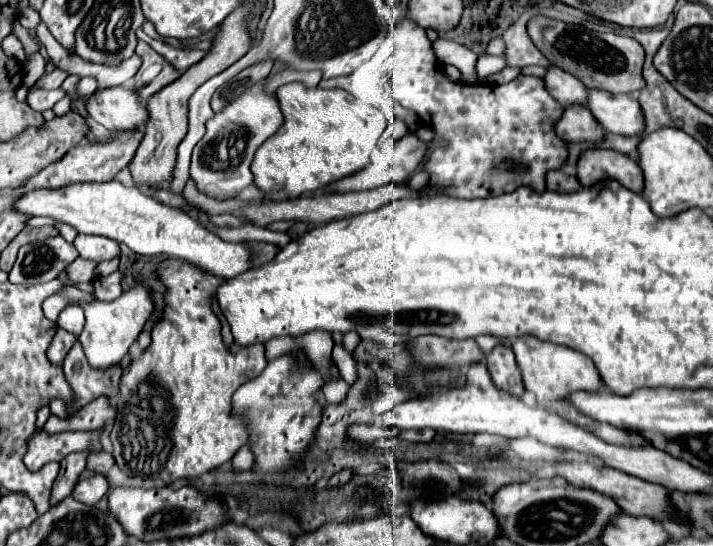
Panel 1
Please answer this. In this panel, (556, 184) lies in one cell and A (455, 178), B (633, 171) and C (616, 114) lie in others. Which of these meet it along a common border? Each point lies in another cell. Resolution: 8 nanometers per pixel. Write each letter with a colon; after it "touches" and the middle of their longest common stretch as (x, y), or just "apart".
A: touches (546, 175)
B: touches (579, 180)
C: apart

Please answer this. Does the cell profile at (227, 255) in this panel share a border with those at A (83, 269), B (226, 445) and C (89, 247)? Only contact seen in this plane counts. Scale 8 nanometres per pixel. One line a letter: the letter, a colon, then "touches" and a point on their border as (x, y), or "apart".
A: apart
B: touches (196, 267)
C: touches (100, 235)

